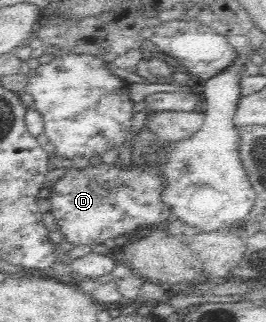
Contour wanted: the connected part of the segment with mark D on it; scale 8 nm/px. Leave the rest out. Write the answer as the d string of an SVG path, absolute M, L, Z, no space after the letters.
M134 165L128 169L119 166L88 166L85 170L69 168L69 172L61 178L51 189L51 214L57 219L58 230L65 236L64 244L73 247L78 244L88 244L94 248L102 247L105 240L114 239L119 234L127 234L130 238L143 230L149 224L161 224L169 218L169 209L161 203L163 181L155 166L145 166L144 170Z

